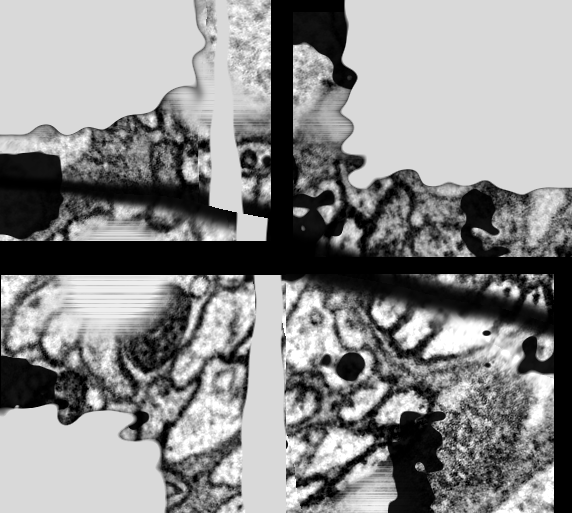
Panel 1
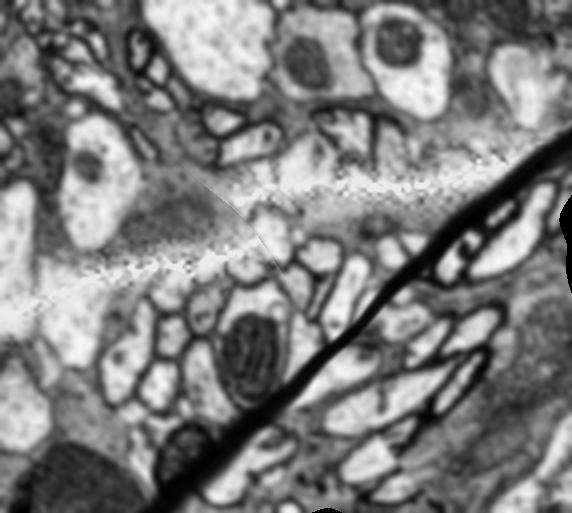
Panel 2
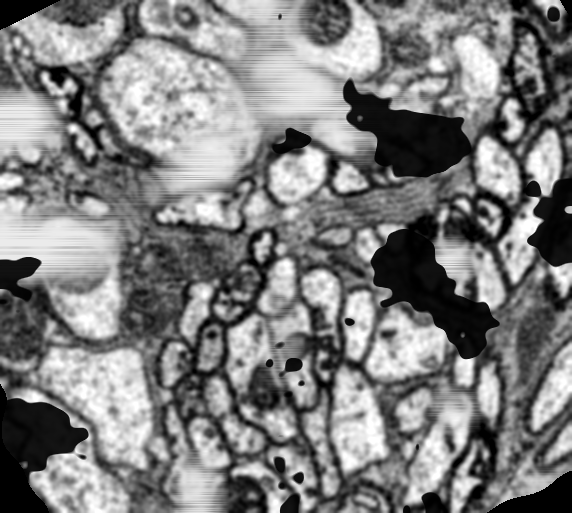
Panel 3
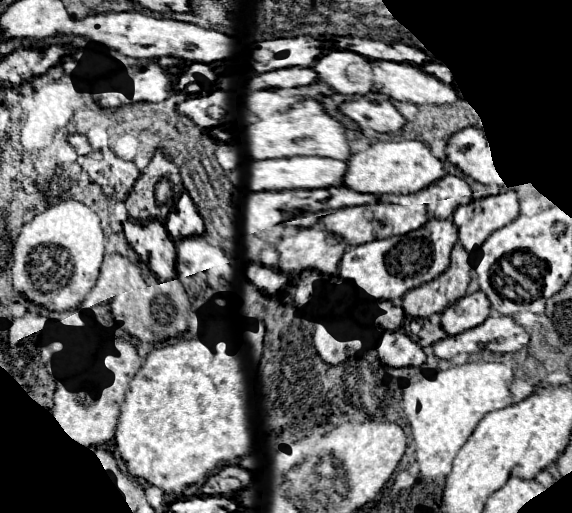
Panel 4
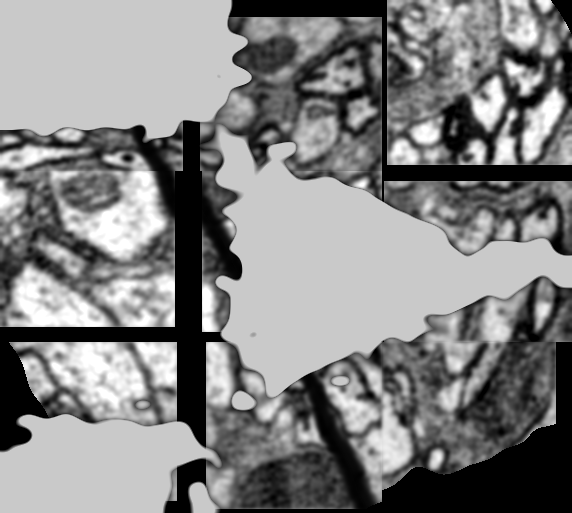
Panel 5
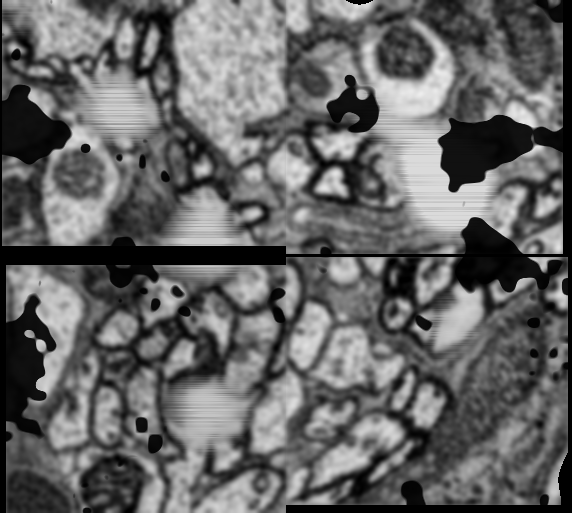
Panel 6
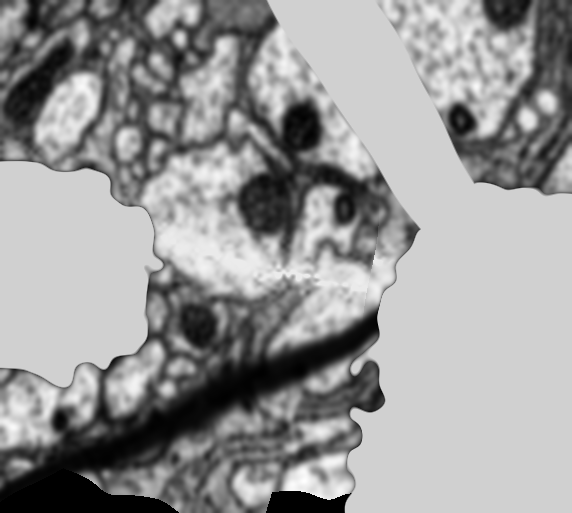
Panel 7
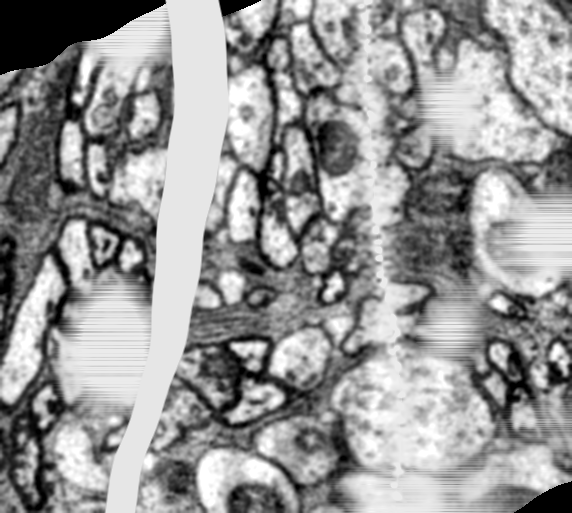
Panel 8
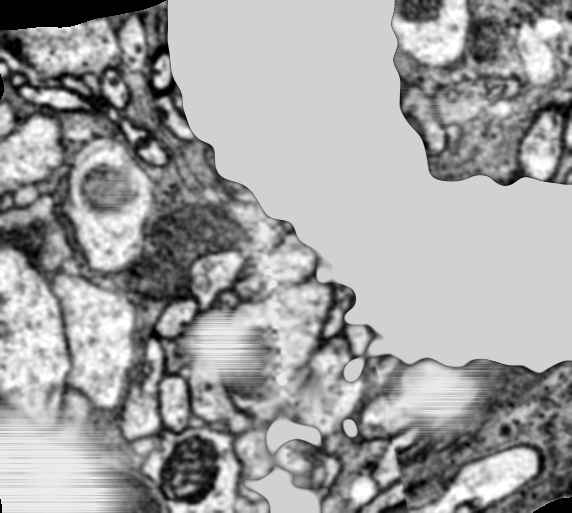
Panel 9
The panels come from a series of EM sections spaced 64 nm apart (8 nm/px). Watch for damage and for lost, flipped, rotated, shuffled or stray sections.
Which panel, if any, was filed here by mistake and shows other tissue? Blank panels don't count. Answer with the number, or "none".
7

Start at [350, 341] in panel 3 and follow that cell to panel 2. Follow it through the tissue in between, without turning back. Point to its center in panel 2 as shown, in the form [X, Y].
[335, 316]

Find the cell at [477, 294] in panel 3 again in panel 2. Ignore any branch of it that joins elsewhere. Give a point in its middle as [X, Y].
[515, 243]

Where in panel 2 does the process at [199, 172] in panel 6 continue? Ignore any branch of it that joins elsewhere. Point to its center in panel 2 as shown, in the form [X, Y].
[221, 121]

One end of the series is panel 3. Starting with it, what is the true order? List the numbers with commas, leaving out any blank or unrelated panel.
3, 8, 4, 6, 9, 5, 1, 2

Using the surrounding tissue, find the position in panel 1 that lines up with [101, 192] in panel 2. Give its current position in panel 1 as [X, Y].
[44, 138]

